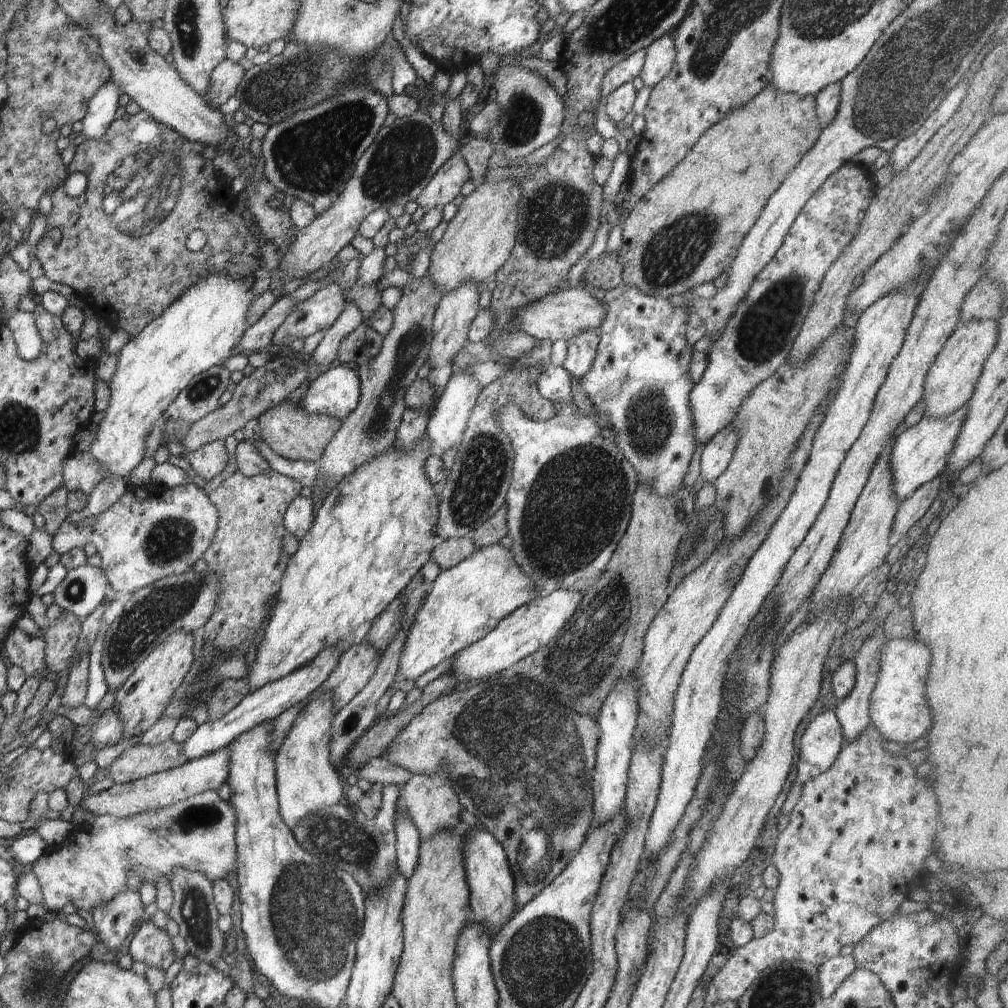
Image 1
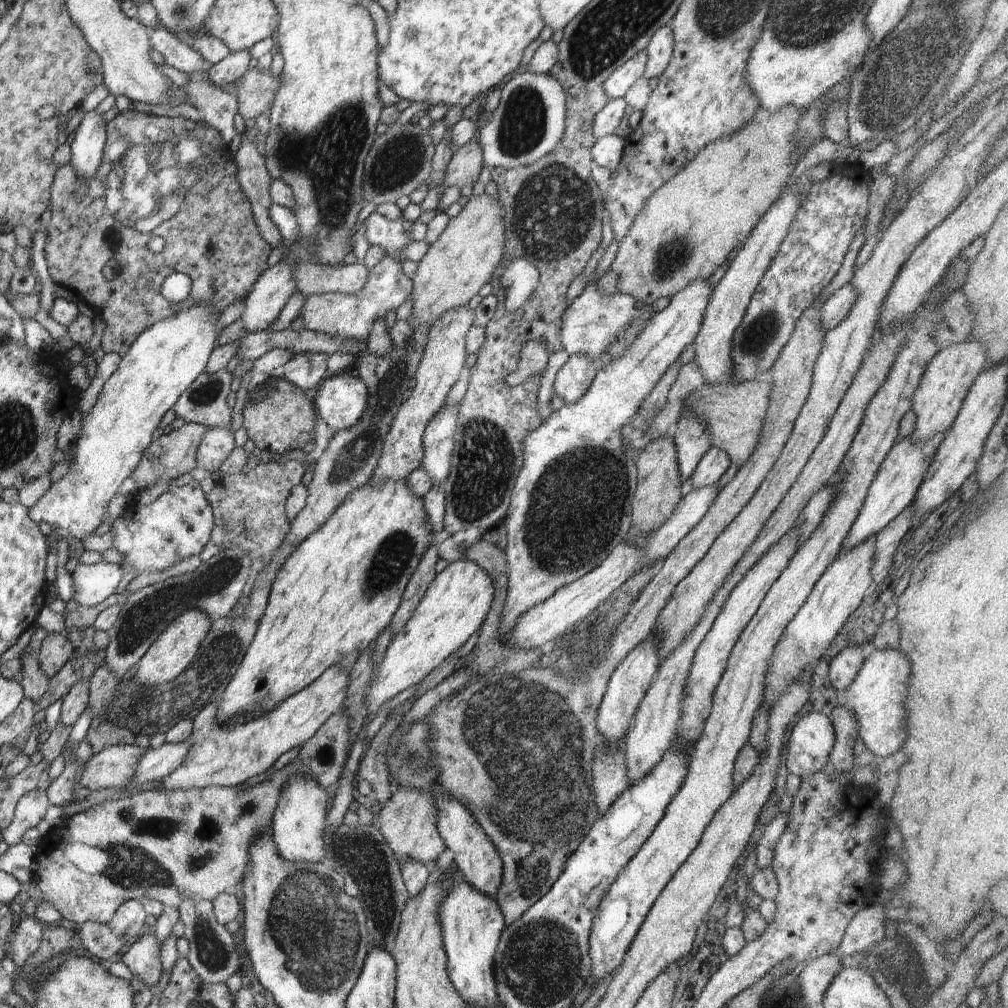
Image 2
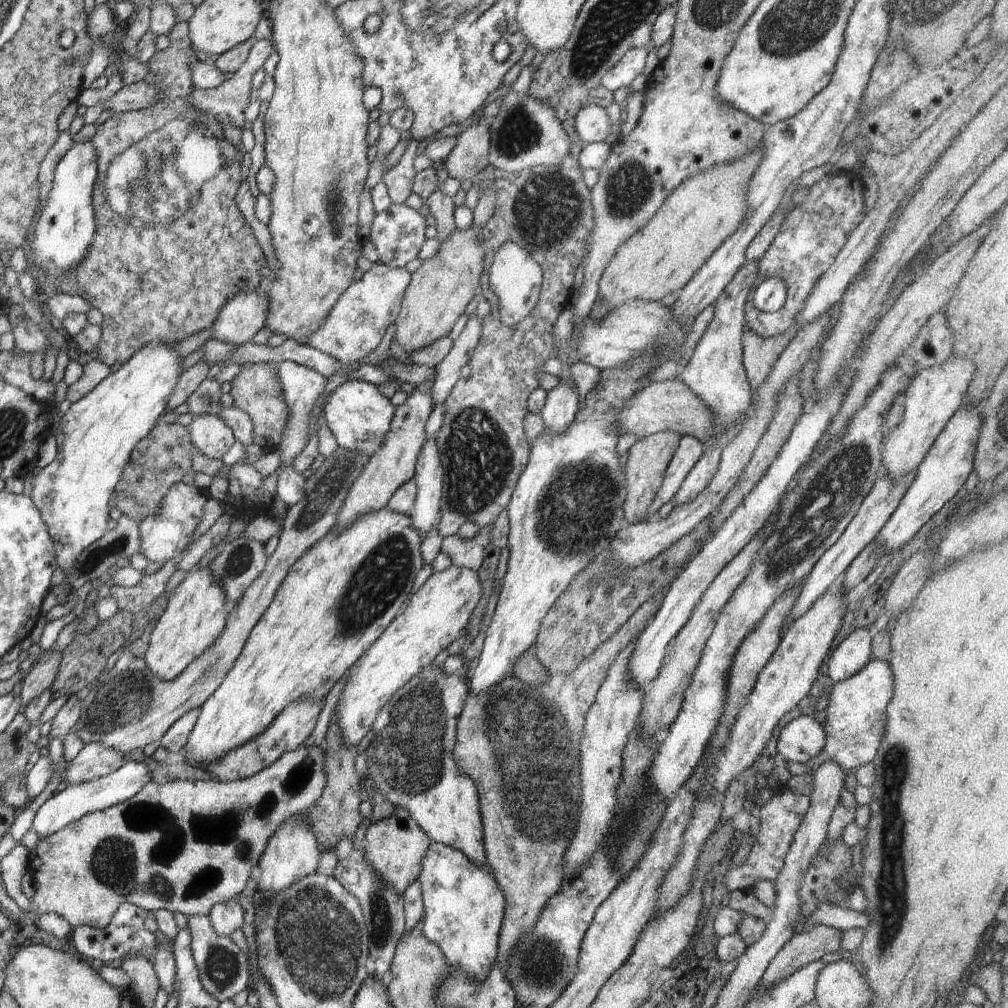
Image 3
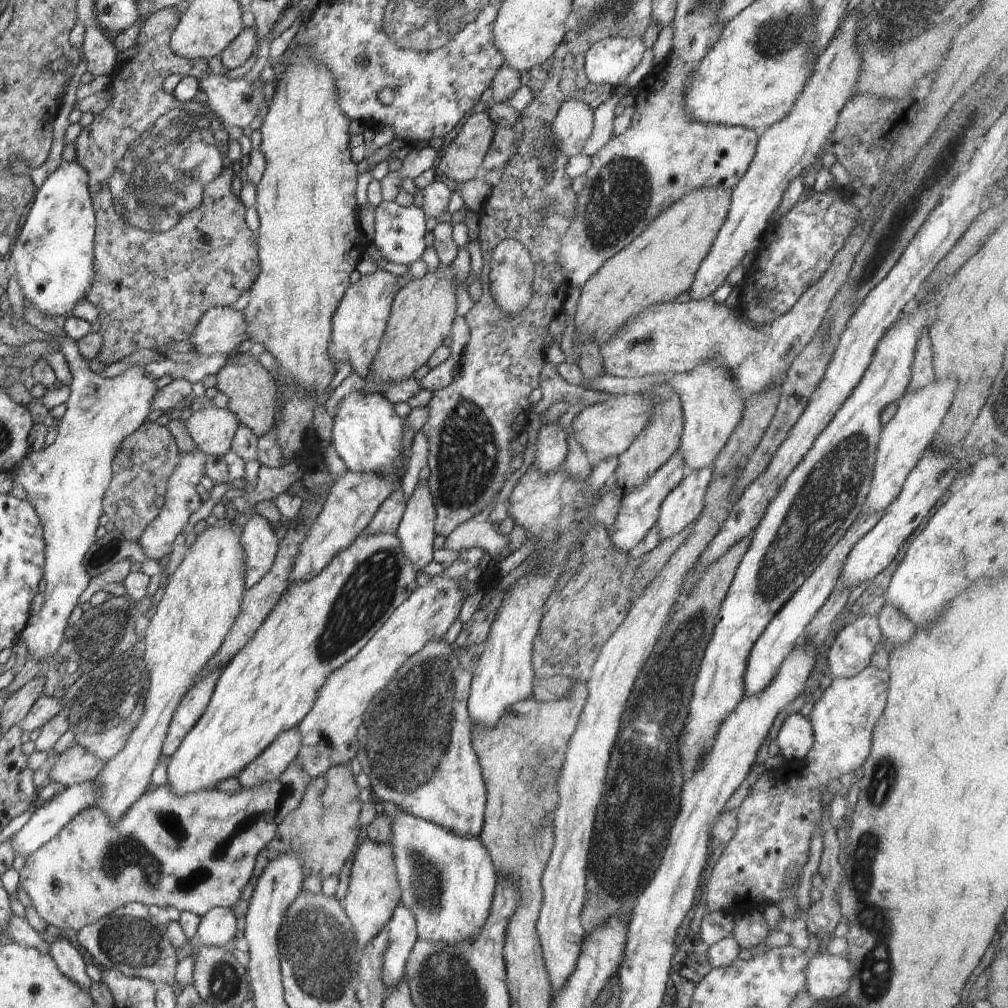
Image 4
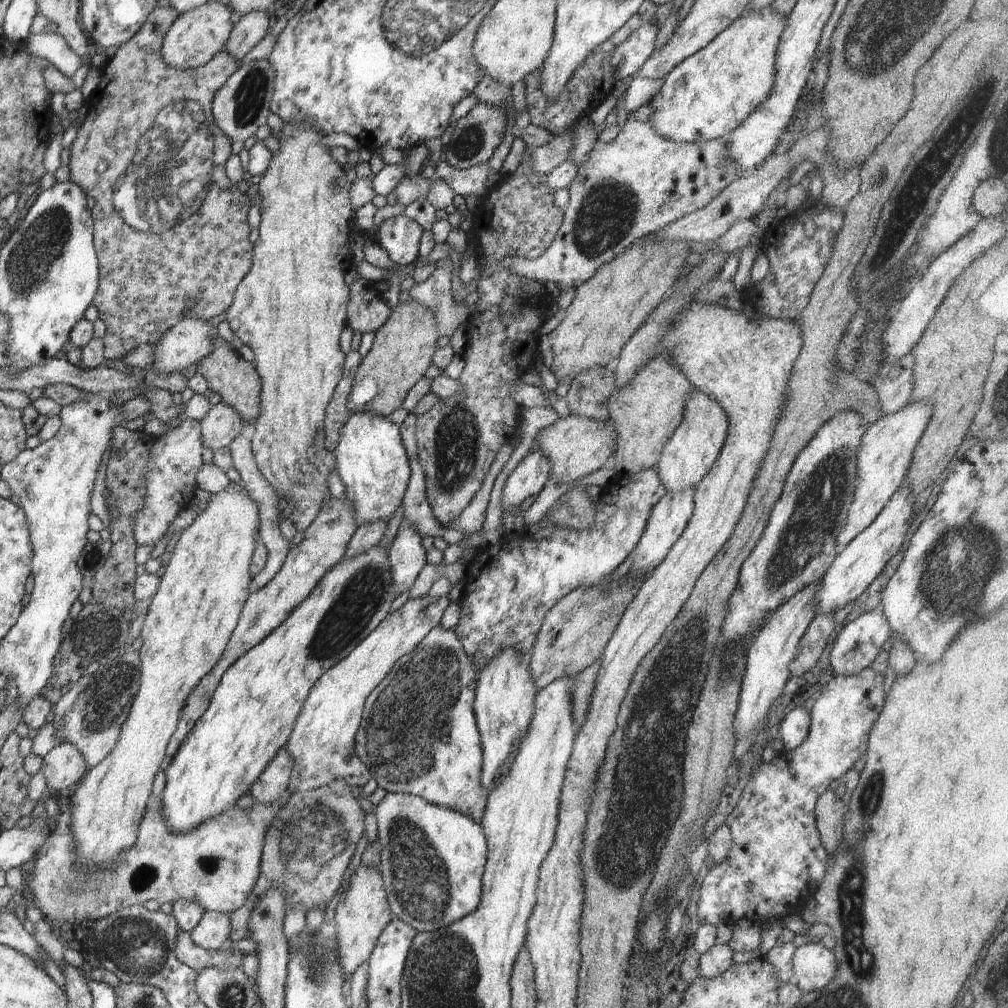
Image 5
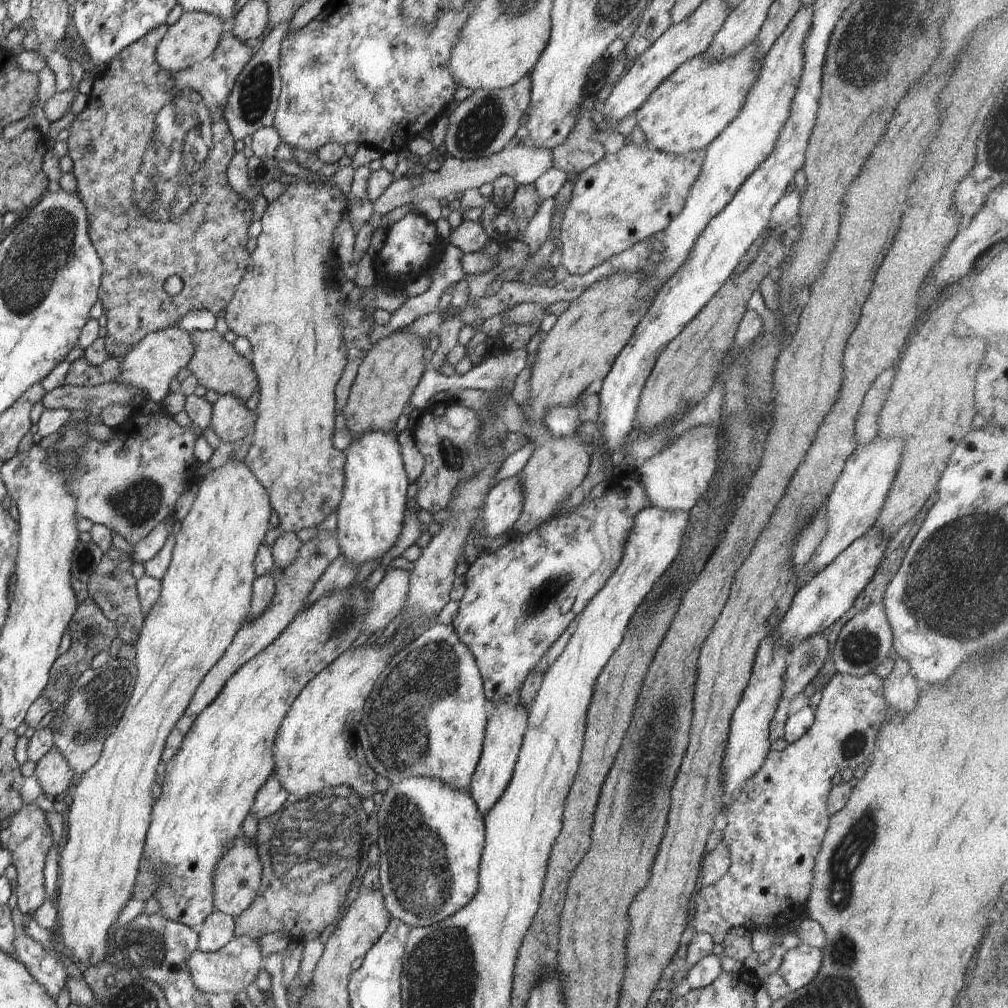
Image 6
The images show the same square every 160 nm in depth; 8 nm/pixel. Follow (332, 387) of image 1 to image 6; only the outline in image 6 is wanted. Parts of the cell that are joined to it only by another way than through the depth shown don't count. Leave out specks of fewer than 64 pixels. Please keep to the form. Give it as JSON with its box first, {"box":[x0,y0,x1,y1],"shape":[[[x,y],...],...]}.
{"box":[337,431,410,572],"shape":[[[366,431],[354,437],[345,455],[344,478],[337,506],[337,539],[340,555],[344,555],[359,572],[364,562],[383,558],[402,530],[410,481],[395,432]]]}

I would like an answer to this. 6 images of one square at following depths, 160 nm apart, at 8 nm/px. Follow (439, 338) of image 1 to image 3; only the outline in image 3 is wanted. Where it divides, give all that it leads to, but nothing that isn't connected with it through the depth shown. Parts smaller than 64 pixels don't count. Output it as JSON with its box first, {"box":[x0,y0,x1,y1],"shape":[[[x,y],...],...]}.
{"box":[332,379,433,529],"shape":[[[432,379],[418,383],[407,396],[406,401],[395,407],[392,422],[380,448],[371,454],[368,464],[352,486],[349,486],[348,494],[343,500],[342,508],[337,514],[337,521],[332,529],[343,529],[357,521],[359,516],[386,507],[394,491],[413,478],[420,449],[426,440],[426,421],[433,409],[432,385]]]}

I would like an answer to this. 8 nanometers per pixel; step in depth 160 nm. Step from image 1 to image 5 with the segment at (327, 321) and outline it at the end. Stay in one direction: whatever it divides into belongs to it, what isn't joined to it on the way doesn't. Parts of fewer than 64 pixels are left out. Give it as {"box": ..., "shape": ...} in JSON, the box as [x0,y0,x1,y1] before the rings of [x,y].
{"box":[345,276,390,334],"shape":[[[358,276],[350,287],[345,328],[360,334],[376,332],[388,320],[390,311],[377,283]]]}

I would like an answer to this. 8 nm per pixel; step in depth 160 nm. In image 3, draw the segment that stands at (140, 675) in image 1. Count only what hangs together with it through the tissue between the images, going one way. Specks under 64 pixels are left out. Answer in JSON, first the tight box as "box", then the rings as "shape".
{"box":[144,561,234,681],"shape":[[[203,561],[188,571],[185,580],[172,592],[164,612],[155,622],[144,660],[147,667],[165,681],[181,675],[193,660],[213,645],[214,640],[224,630],[226,617],[234,603],[227,600],[221,584],[213,578]]]}

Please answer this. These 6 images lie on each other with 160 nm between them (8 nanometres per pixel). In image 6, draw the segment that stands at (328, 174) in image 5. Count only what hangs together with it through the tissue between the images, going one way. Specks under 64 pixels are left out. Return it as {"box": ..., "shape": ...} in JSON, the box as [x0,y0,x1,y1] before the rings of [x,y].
{"box":[225,178,347,533],"shape":[[[322,178],[323,183],[309,183],[291,179],[289,186],[273,202],[268,203],[264,214],[261,218],[262,231],[257,237],[256,247],[250,255],[249,265],[241,281],[236,285],[233,297],[225,308],[225,319],[229,330],[232,330],[236,336],[245,336],[251,344],[252,352],[249,356],[252,368],[257,376],[257,391],[260,396],[255,408],[257,414],[254,423],[255,431],[253,432],[252,446],[248,449],[243,463],[254,473],[258,482],[267,490],[272,510],[278,514],[279,525],[283,531],[297,533],[304,528],[312,528],[322,524],[322,521],[328,514],[339,505],[343,486],[344,486],[344,463],[345,454],[336,449],[332,439],[335,433],[335,394],[334,389],[340,380],[343,368],[347,363],[347,350],[342,338],[343,324],[341,316],[347,295],[342,294],[335,286],[328,284],[328,274],[326,274],[326,264],[336,258],[333,246],[333,232],[337,229],[339,222],[347,214],[347,197],[340,191],[338,185],[332,178]]]}

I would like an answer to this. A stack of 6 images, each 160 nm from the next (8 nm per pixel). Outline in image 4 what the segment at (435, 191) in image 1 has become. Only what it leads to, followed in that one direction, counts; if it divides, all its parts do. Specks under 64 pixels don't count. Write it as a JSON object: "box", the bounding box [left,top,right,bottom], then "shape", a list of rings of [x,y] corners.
{"box":[436,111,496,184],"shape":[[[488,111],[473,112],[458,130],[457,136],[436,162],[436,171],[456,184],[472,180],[477,175],[488,152],[496,124]]]}

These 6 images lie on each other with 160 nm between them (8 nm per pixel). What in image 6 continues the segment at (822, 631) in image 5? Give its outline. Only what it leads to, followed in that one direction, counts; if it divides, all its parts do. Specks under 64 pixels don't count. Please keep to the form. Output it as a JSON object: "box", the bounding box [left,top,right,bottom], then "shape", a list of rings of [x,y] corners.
{"box":[769,633,830,743],"shape":[[[822,633],[806,640],[796,639],[791,648],[781,699],[775,717],[770,721],[769,741],[771,743],[784,736],[790,702],[798,694],[809,692],[808,684],[830,658],[828,641]]]}

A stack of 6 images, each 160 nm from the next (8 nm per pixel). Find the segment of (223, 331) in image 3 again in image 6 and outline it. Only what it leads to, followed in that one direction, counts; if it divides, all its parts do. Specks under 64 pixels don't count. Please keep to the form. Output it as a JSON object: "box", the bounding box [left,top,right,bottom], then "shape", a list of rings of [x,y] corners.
{"box":[116,327,195,403],"shape":[[[170,327],[161,331],[147,334],[137,345],[122,356],[121,375],[116,380],[144,390],[147,398],[154,402],[163,403],[165,397],[170,393],[169,384],[172,378],[187,366],[195,354],[195,344],[188,331],[178,327]]]}

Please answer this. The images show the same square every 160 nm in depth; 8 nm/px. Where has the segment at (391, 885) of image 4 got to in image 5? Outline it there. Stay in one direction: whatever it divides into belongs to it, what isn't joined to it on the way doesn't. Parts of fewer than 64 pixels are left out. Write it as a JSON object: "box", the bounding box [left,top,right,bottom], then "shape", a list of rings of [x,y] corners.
{"box":[335,863,394,989],"shape":[[[361,863],[356,868],[354,875],[348,882],[348,888],[345,888],[341,899],[339,900],[335,917],[336,937],[338,937],[338,958],[343,971],[347,989],[348,980],[353,972],[370,958],[373,948],[378,942],[379,936],[385,929],[385,926],[393,919],[394,914],[390,910],[389,900],[383,886],[383,878],[379,867],[369,867]]]}

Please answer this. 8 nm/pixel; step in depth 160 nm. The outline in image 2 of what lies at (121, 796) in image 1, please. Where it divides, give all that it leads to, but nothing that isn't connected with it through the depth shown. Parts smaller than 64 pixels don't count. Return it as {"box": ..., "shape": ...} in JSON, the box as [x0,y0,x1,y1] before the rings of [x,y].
{"box":[160,665,348,791],"shape":[[[338,665],[331,666],[315,682],[306,686],[306,688],[300,690],[297,694],[286,698],[272,711],[264,712],[262,716],[240,724],[232,731],[220,727],[217,721],[216,705],[210,704],[206,706],[192,721],[193,732],[190,740],[193,746],[189,749],[186,761],[177,770],[174,770],[174,772],[160,780],[161,788],[164,791],[188,791],[189,789],[203,790],[210,786],[236,787],[242,785],[253,776],[265,773],[269,768],[273,767],[282,754],[290,749],[296,749],[306,744],[335,713],[341,710],[347,696],[348,686],[348,670]]]}

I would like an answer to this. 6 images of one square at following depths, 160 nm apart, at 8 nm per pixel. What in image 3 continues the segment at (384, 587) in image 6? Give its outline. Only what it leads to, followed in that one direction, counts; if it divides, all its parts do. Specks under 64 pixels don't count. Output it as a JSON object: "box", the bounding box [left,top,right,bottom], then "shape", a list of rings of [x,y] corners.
{"box":[410,438,444,540],"shape":[[[435,438],[426,439],[415,466],[413,479],[417,484],[417,497],[410,514],[413,527],[418,530],[421,540],[428,531],[436,529],[439,522],[443,478],[444,471]]]}

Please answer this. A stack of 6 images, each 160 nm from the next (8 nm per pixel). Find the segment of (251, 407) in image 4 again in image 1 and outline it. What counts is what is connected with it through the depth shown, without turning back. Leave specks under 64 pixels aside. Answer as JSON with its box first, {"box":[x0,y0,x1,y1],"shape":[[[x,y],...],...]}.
{"box":[252,396,343,463],"shape":[[[292,396],[290,400],[266,411],[252,424],[257,437],[262,439],[278,456],[286,460],[319,463],[324,449],[343,422],[326,415],[305,413],[298,402],[299,396]]]}

